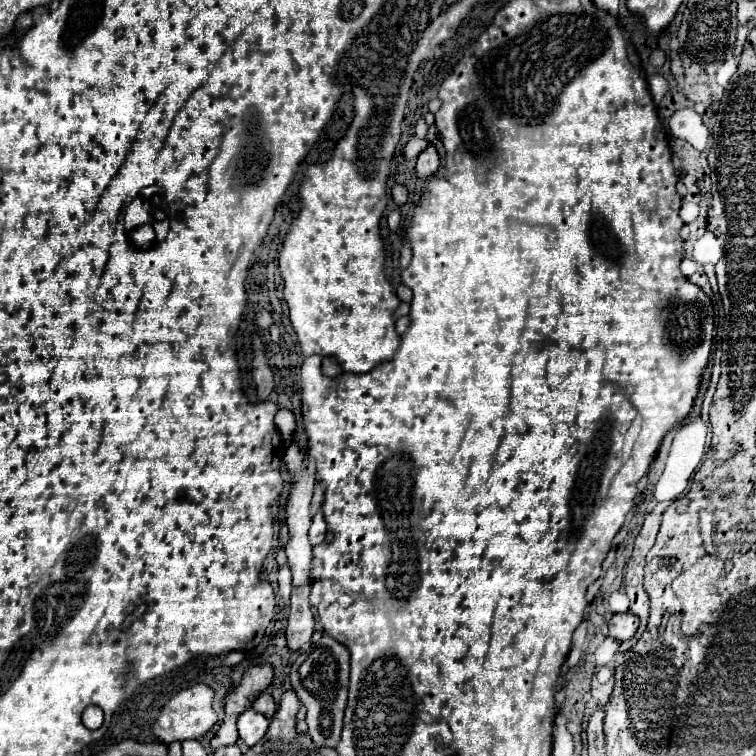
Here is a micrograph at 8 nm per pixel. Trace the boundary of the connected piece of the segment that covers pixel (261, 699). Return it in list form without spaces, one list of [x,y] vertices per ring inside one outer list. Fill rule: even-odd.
[[[260,694],[258,698],[256,698],[256,702],[252,704],[252,708],[256,710],[256,712],[262,712],[266,718],[272,718],[274,716],[274,712],[276,712],[276,704],[274,704],[274,698],[270,696],[270,694]]]

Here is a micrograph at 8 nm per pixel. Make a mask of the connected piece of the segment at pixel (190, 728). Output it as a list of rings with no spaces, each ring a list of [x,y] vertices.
[[[194,684],[186,690],[180,690],[172,700],[162,708],[158,720],[152,726],[152,734],[162,742],[162,744],[172,744],[172,742],[184,742],[188,738],[202,738],[214,724],[216,724],[216,712],[212,708],[214,700],[214,690],[206,684]]]

